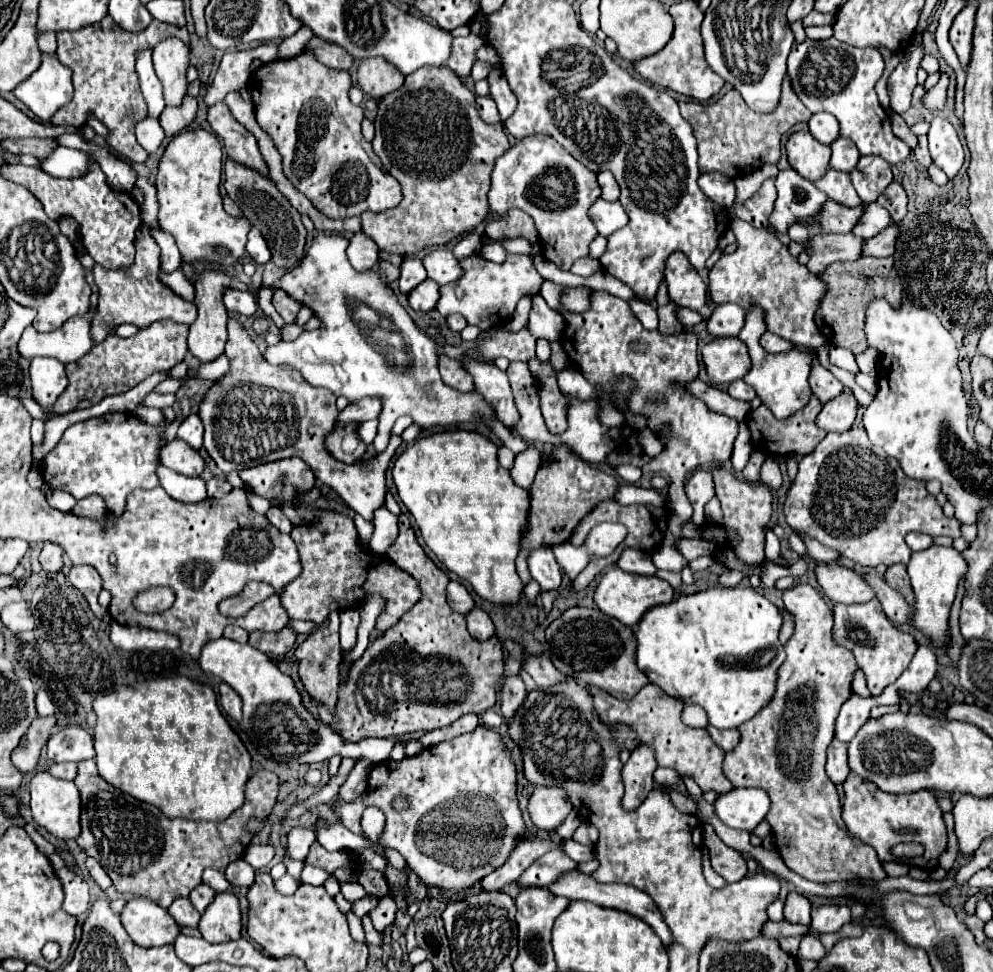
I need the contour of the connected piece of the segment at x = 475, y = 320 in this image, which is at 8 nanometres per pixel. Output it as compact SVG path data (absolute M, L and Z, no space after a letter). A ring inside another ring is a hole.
M476 253L476 255L460 259L460 265L464 271L462 277L456 283L440 287L440 299L436 303L436 309L442 315L460 313L468 321L468 325L476 325L482 331L498 325L500 321L506 321L514 313L516 303L524 295L538 293L542 287L542 281L544 281L532 263L532 257L528 257L528 255L508 255L506 261L498 265L498 263L484 259L480 253ZM456 287L464 289L462 299L458 299L454 295Z

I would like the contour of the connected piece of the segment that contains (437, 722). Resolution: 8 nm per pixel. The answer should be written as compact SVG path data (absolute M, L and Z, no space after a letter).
M400 515L400 535L390 547L388 555L390 561L400 565L402 571L410 573L422 585L422 601L402 617L394 627L378 635L370 641L368 649L362 653L360 659L348 665L346 679L338 685L338 701L334 713L312 697L312 703L318 707L318 717L332 727L342 739L346 741L360 741L366 737L398 737L416 731L432 731L442 729L458 721L466 713L484 713L490 709L498 699L496 683L504 675L504 651L496 637L488 641L476 641L466 631L466 621L462 613L456 613L446 603L446 585L448 575L434 565L434 561L424 553L420 543L416 541L414 529L406 515Z

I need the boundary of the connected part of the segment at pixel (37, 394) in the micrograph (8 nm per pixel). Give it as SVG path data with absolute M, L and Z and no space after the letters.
M32 357L30 359L30 379L32 393L40 405L52 405L58 395L66 389L66 371L64 363L48 357Z

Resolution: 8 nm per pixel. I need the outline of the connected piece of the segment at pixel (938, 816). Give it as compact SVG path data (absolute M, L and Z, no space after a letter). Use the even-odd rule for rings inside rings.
M850 773L844 781L842 819L854 837L858 837L862 843L876 849L878 859L882 863L890 861L890 847L892 845L916 841L916 843L924 845L924 855L910 859L910 865L932 871L938 867L938 857L946 849L946 843L948 843L948 833L946 833L946 825L942 819L942 809L938 807L938 799L936 799L934 791L914 791L914 793L904 793L904 795L886 793L886 791L878 789L874 783L864 781L856 773ZM924 811L934 811L934 835L932 835L932 829L928 829L930 815ZM932 843L934 843L934 867L928 867L928 845L932 845Z

